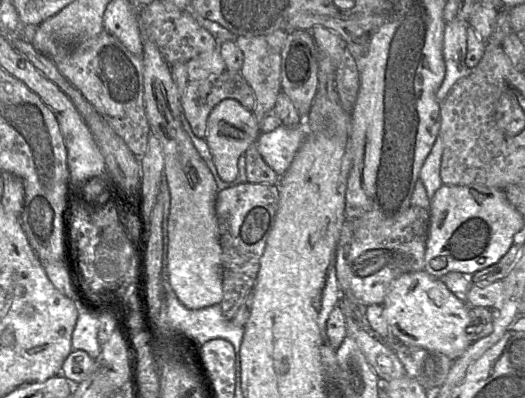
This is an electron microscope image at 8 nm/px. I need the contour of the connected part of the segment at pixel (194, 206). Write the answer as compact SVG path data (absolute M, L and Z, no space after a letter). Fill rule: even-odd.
M141 23L140 32L143 47L145 111L150 132L158 138L162 147L164 175L168 182L171 199L168 218L168 280L179 301L188 309L197 310L219 305L223 298L222 250L215 210L216 196L219 190L212 173L180 121L180 96L171 78L170 65L164 60L157 45L144 34Z

